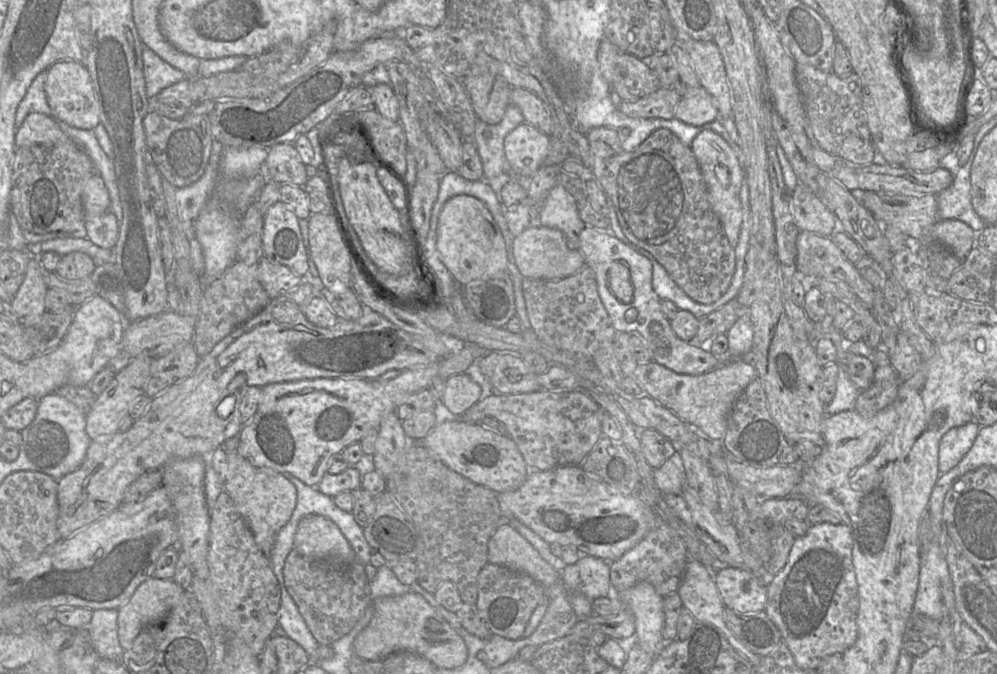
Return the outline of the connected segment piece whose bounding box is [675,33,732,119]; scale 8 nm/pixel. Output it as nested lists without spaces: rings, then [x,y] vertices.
[[[679,33],[675,44],[689,55],[699,85],[711,95],[719,118],[732,118],[732,91],[715,42],[693,40],[684,33]]]

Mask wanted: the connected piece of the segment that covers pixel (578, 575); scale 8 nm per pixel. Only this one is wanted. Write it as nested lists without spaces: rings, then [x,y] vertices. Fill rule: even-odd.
[[[583,555],[574,565],[566,565],[561,579],[569,594],[579,592],[591,601],[607,597],[616,599],[617,591],[610,583],[610,563]]]

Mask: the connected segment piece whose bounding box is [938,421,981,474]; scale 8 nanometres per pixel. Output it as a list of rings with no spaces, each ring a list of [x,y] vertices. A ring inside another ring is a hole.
[[[975,421],[954,427],[941,438],[938,453],[940,474],[947,473],[962,460],[971,449],[981,426]]]

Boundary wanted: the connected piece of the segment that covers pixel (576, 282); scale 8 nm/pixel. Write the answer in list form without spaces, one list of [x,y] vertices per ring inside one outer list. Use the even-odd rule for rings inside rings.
[[[584,266],[575,274],[559,280],[541,280],[524,277],[522,291],[531,330],[546,344],[556,345],[558,348],[574,353],[577,356],[592,359],[601,345],[613,342],[616,331],[598,295],[595,276],[589,267]]]

